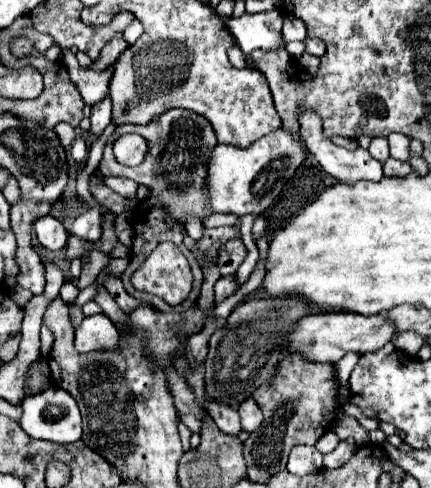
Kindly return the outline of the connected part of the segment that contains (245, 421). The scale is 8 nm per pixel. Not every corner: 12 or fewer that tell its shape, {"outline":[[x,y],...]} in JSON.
{"outline":[[254,398],[240,404],[242,428],[254,432],[262,424],[262,412]]}

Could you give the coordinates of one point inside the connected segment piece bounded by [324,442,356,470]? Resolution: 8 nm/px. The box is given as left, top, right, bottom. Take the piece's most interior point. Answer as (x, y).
(343, 451)

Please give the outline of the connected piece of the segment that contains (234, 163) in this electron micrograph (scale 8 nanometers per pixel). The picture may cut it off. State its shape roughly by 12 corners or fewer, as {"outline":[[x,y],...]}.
{"outline":[[286,128],[250,148],[218,144],[214,212],[262,214],[304,164]]}

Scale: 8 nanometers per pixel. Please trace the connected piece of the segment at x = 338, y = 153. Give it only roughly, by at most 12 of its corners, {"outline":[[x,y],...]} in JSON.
{"outline":[[300,108],[298,134],[342,184],[382,178],[368,150],[354,152],[322,134],[322,118]]}

